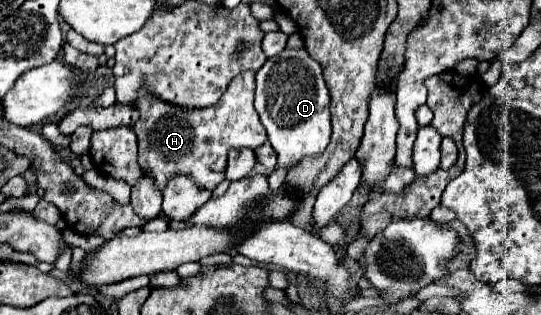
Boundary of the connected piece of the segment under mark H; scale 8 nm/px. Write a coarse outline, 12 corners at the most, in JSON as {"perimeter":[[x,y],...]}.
{"perimeter":[[255,72],[209,108],[139,90],[139,166],[163,192],[225,180],[227,150],[267,142]]}

